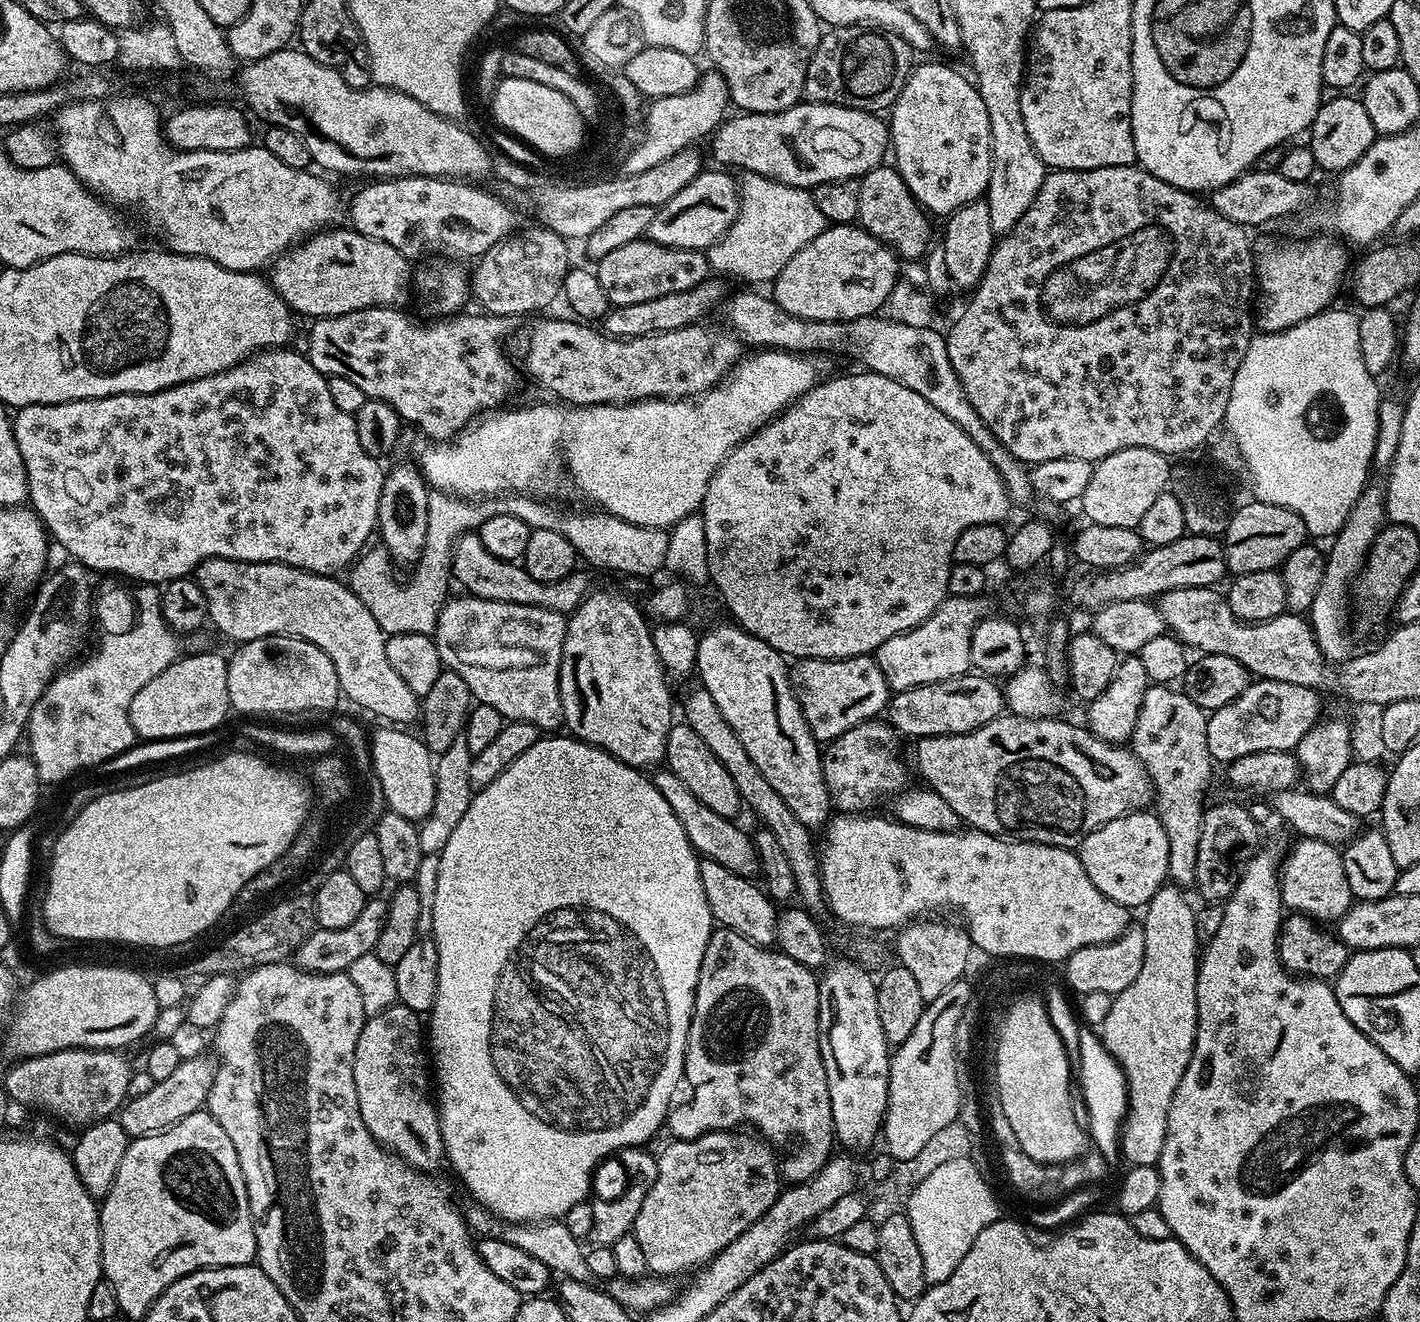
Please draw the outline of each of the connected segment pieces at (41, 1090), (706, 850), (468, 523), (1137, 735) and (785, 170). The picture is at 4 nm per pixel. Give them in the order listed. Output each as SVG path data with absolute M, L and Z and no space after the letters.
M67 1048L54 1051L52 1054L29 1056L27 1059L13 1063L2 1084L9 1099L30 1108L44 1110L60 1121L77 1128L87 1127L99 1120L115 1115L123 1107L127 1099L129 1082L134 1068L123 1057L121 1051L115 1049Z
M667 770L660 771L655 773L657 776L651 777L652 784L660 791L662 798L666 798L670 810L674 810L674 818L678 818L678 822L682 822L682 830L686 830L686 838L692 844L692 849L703 859L718 862L718 866L722 866L734 874L749 878L755 877L758 872L758 857L753 837L749 834L747 836L742 829L735 828L732 825L735 823L729 817L714 814L714 810L710 810L710 806L698 802L698 798L694 798L694 794L690 794L690 790L686 790L686 785L679 780L678 774Z
M433 491L428 497L428 521L426 522L426 540L424 542L424 549L420 555L419 560L414 565L414 571L412 580L416 584L424 584L424 588L403 588L400 584L395 584L392 581L392 571L394 571L394 565L392 559L388 556L388 551L382 546L375 546L376 548L369 547L367 551L356 557L354 563L347 569L346 583L352 592L362 602L362 606L366 606L366 610L370 610L370 614L374 614L374 622L378 622L378 626L388 636L397 636L398 634L424 634L431 635L436 631L436 622L438 620L438 614L440 608L444 605L448 592L448 580L450 584L450 577L452 576L452 548L456 545L456 539L460 537L464 532L470 532L479 529L480 525L486 522L486 518L494 518L498 514L510 514L514 518L522 518L522 522L526 522L526 526L530 529L537 528L538 530L554 530L554 534L562 534L562 538L566 538L566 542L570 542L570 546L574 546L577 557L581 561L584 560L588 564L593 564L596 568L605 568L608 572L621 572L624 576L652 576L656 571L661 571L664 568L664 559L666 558L666 546L668 545L668 532L662 528L647 528L646 526L634 526L634 522L626 522L622 518L612 516L609 512L603 510L588 510L592 512L564 512L554 508L552 505L547 504L549 501L544 498L537 498L531 494L505 494L497 496L495 498L485 499L483 502L473 502L468 498L461 498L458 496L450 496L446 492Z
M1152 684L1146 690L1146 698L1142 698L1142 710L1138 710L1138 722L1132 731L1132 738L1130 741L1130 751L1134 753L1142 762L1142 766L1146 770L1146 774L1152 779L1152 790L1154 793L1154 811L1157 818L1162 822L1162 830L1166 830L1166 838L1170 846L1170 858L1168 859L1168 880L1175 882L1181 889L1188 890L1195 885L1196 875L1194 874L1194 866L1198 866L1198 838L1202 838L1202 822L1204 821L1204 809L1206 801L1204 795L1208 792L1208 783L1212 780L1212 767L1214 761L1208 743L1206 742L1206 726L1208 725L1208 716L1206 712L1196 705L1190 697L1183 690L1177 690L1175 687L1167 684Z
M801 102L781 112L734 116L725 119L710 137L717 165L762 174L791 188L811 190L826 182L865 176L872 168L881 167L880 159L890 148L889 125L883 124L877 113L841 104Z

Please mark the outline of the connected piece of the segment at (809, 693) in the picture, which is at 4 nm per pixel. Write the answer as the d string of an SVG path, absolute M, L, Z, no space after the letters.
M871 655L845 660L801 660L790 668L792 693L817 742L827 742L846 734L854 726L877 719L887 709L890 689L882 670Z

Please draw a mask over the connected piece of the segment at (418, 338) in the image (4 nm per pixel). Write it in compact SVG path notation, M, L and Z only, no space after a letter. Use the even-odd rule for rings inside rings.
M396 306L363 308L350 314L317 319L312 332L307 333L308 361L324 376L346 378L349 382L355 382L371 399L385 400L394 406L401 421L408 423L409 420L417 424L432 442L451 440L481 414L509 403L508 392L515 390L521 373L515 363L508 364L509 353L505 341L517 331L517 317L457 314L451 318L436 318L428 322L432 324L424 325L415 324L398 309Z

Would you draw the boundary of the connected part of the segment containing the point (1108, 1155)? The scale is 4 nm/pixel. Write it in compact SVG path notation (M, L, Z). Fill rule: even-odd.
M1082 1028L1079 1032L1079 1058L1081 1068L1078 1073L1078 1086L1082 1088L1082 1098L1086 1106L1086 1130L1094 1142L1095 1151L1109 1163L1115 1163L1118 1156L1118 1138L1121 1139L1124 1116L1128 1109L1127 1075L1105 1048L1101 1037Z

